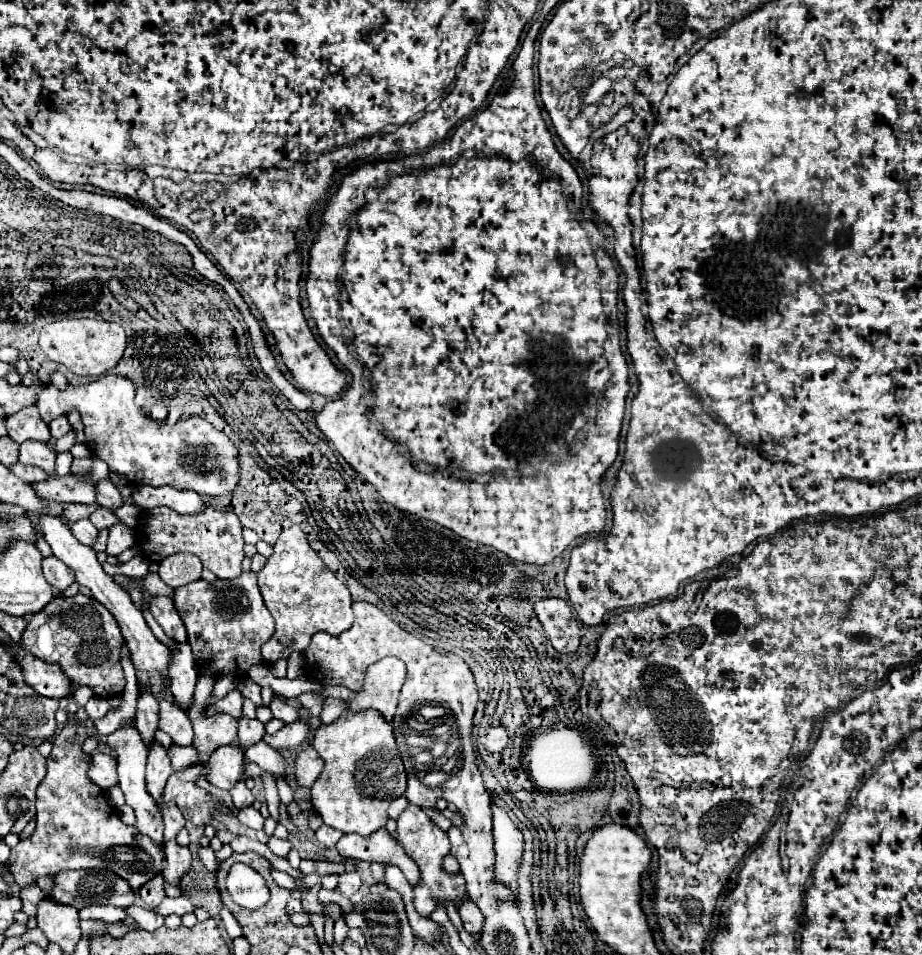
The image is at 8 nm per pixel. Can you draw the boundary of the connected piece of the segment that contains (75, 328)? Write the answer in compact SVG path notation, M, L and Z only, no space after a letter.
M69 319L45 325L39 335L39 345L51 361L65 365L71 373L99 377L119 363L127 345L127 335L117 323L95 319Z

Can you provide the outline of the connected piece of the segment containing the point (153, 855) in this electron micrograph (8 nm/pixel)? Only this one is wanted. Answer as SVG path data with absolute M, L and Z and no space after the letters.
M67 723L53 741L53 751L47 757L47 775L37 787L37 827L31 837L19 841L11 849L7 869L21 887L33 885L37 877L57 875L65 869L111 869L129 881L137 891L149 879L163 871L165 851L155 845L137 827L129 827L119 819L119 813L103 797L103 789L87 779L91 755L81 745L87 739L87 729L81 723Z

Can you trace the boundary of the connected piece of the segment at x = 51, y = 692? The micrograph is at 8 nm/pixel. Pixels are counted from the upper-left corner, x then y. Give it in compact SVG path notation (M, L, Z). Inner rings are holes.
M13 647L13 655L17 663L23 669L25 683L33 687L43 697L63 699L69 697L73 691L73 683L67 681L67 675L63 675L61 667L57 663L45 663L37 657L33 657L23 647Z

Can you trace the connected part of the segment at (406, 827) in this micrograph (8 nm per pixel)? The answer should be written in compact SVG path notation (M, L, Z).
M407 805L407 809L397 817L397 845L419 865L419 883L413 887L415 899L413 905L419 915L429 917L439 905L445 907L447 903L453 903L457 909L463 903L463 897L467 895L465 891L465 879L463 873L447 873L443 869L443 859L449 855L449 839L443 829L439 829L429 815L417 807L417 805Z

